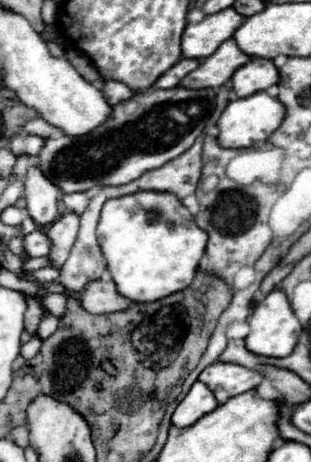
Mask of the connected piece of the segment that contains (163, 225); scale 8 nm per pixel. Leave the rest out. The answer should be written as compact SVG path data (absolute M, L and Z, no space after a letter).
M141 191L105 201L97 223L97 237L117 293L133 303L151 303L189 287L207 245L207 233L197 227L189 209L177 197L173 197L173 193L157 191Z

